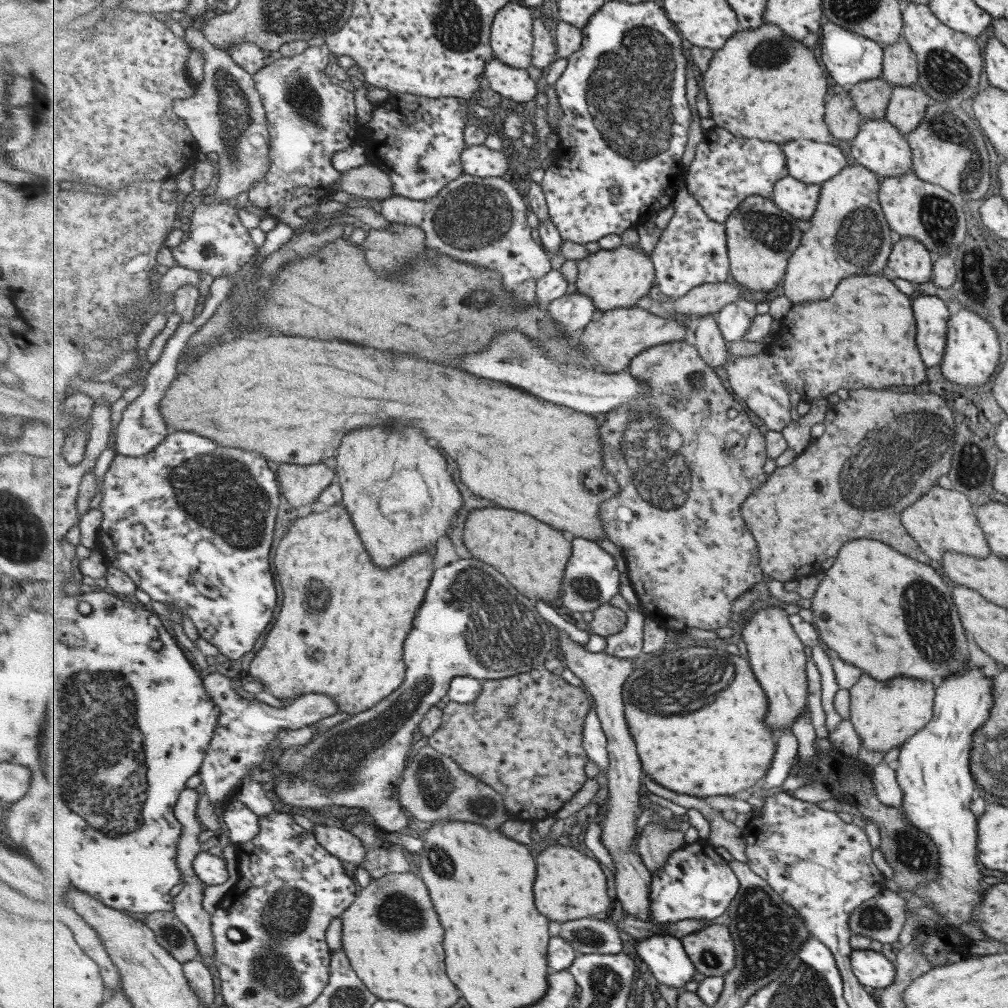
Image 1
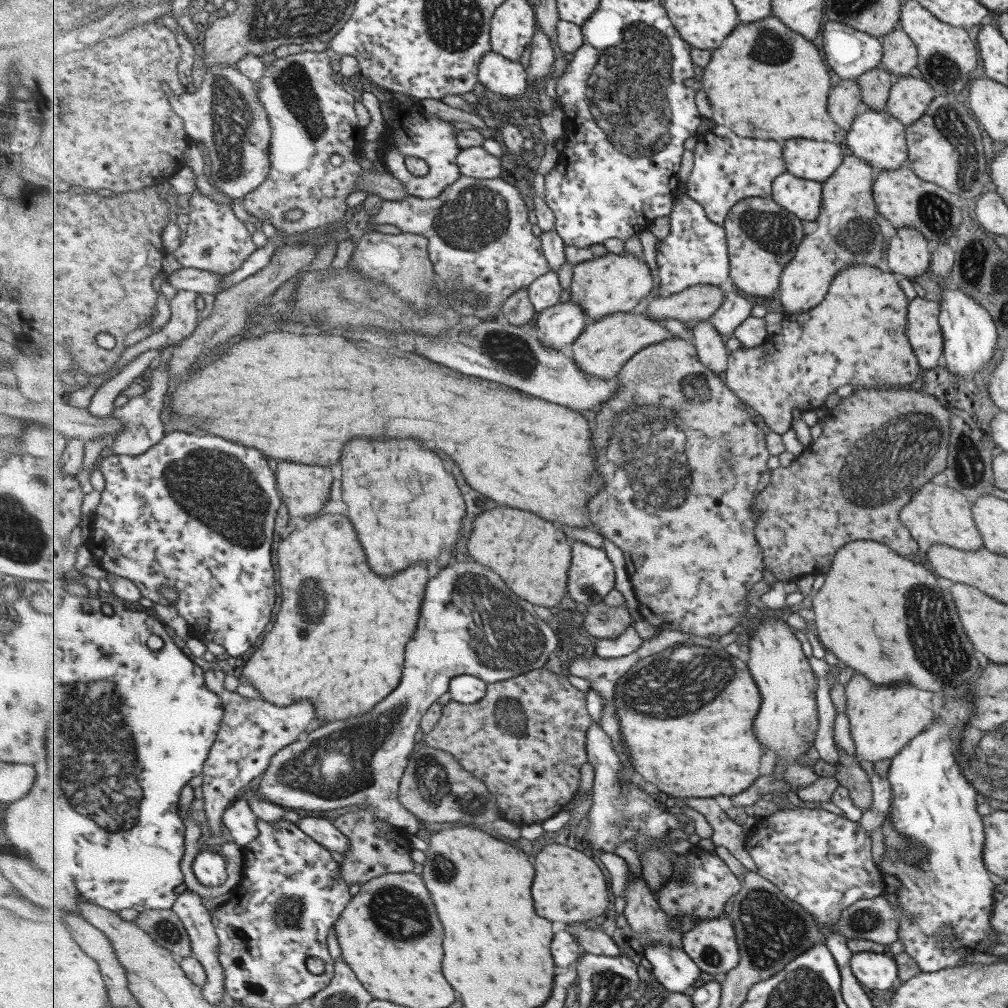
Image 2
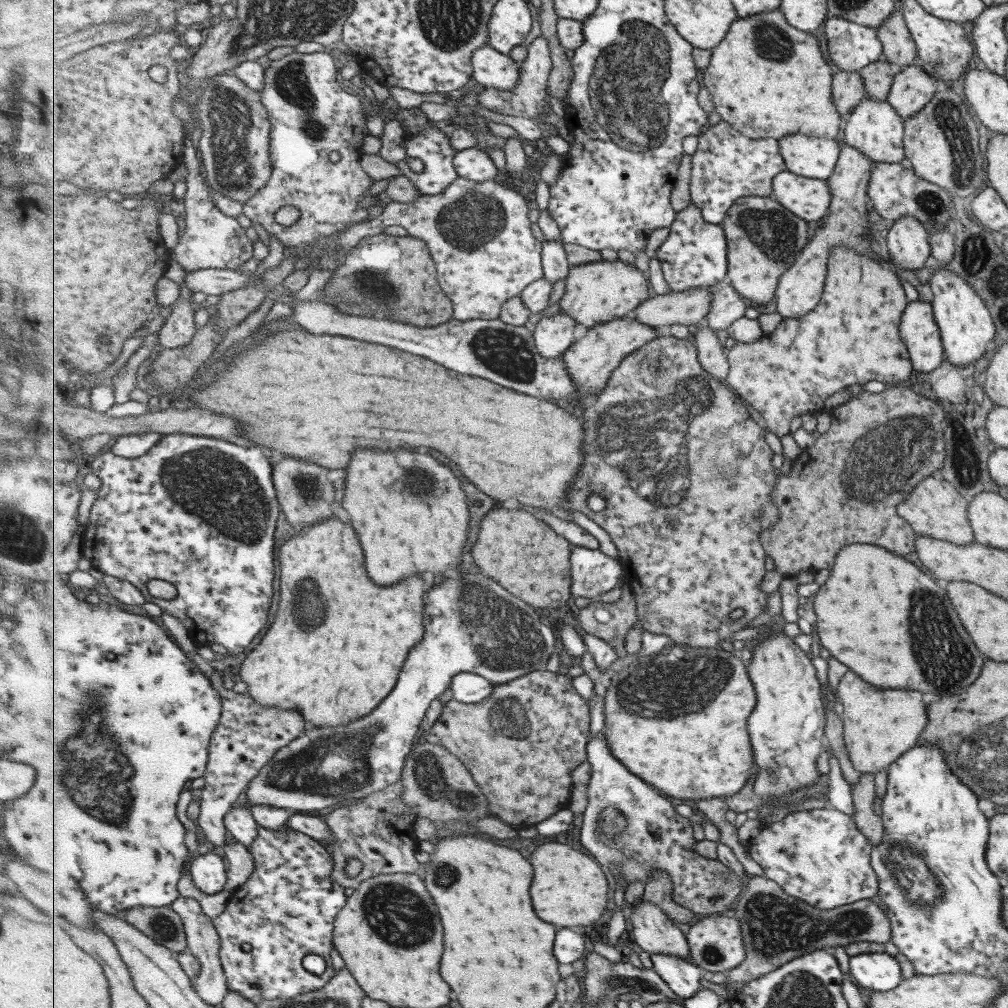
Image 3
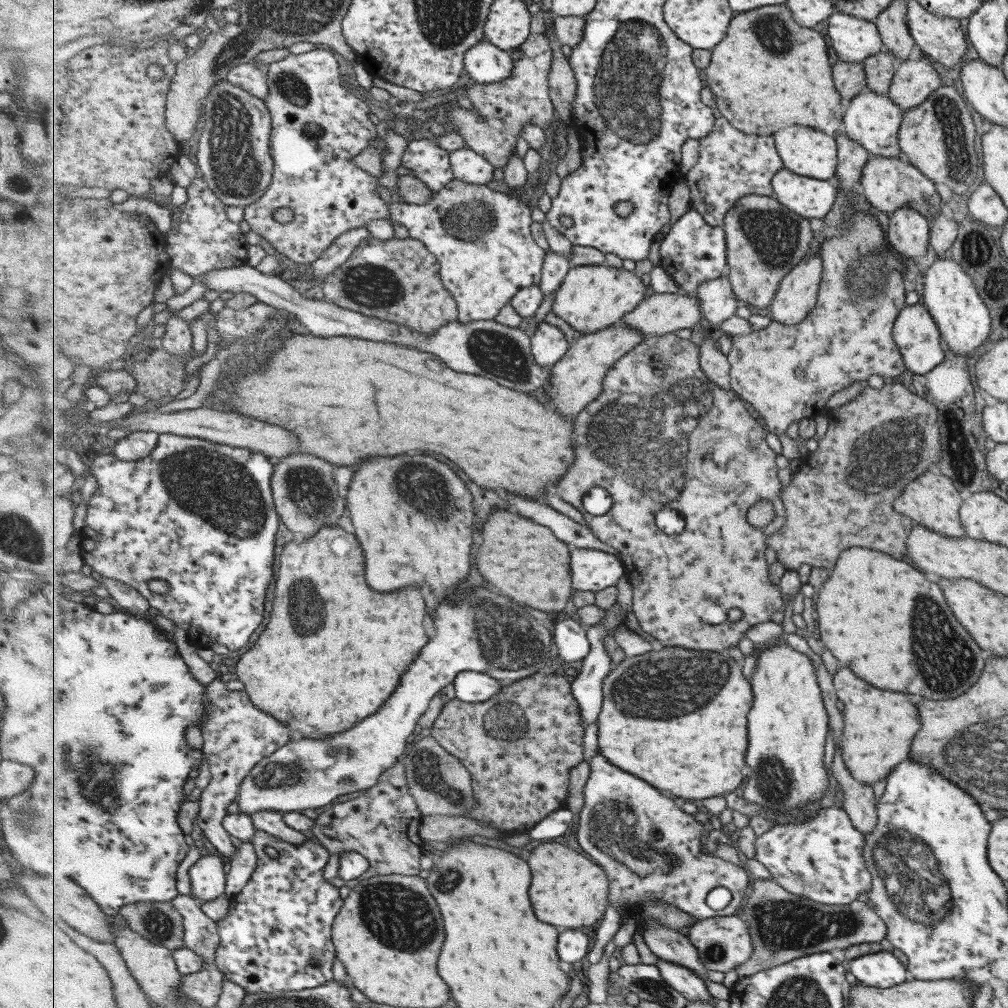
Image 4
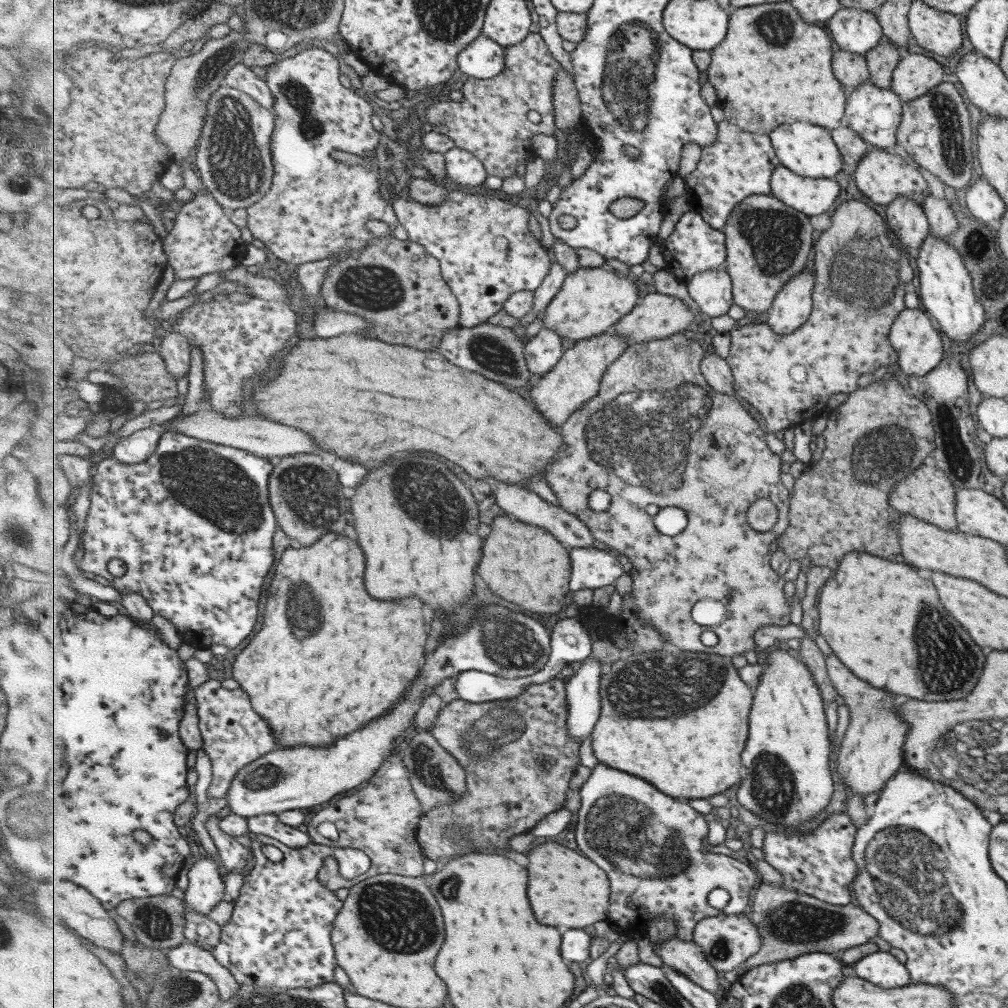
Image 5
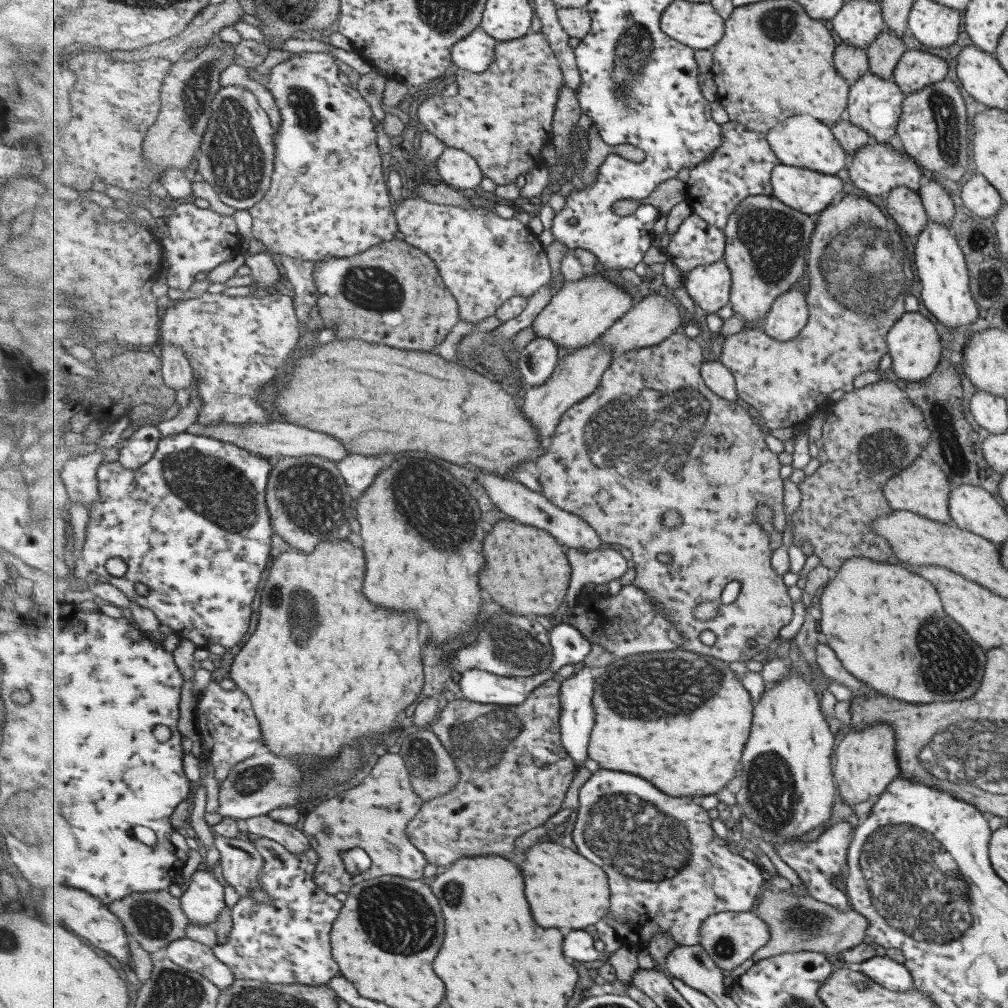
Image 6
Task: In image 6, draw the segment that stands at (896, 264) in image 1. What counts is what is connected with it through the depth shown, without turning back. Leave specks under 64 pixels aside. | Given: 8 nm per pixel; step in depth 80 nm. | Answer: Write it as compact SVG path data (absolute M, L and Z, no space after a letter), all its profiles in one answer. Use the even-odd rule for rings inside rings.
M898 186L884 196L885 209L898 229L909 238L918 236L928 218L921 205L917 191Z

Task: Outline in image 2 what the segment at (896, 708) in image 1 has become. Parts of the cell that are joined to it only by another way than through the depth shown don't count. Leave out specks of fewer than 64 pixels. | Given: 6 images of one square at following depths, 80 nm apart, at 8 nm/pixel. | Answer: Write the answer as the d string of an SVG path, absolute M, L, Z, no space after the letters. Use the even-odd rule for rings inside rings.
M859 674L853 675L843 688L846 698L844 713L849 720L849 734L856 759L872 763L892 759L911 738L923 732L934 720L932 692L929 690L919 690L905 682L875 685Z

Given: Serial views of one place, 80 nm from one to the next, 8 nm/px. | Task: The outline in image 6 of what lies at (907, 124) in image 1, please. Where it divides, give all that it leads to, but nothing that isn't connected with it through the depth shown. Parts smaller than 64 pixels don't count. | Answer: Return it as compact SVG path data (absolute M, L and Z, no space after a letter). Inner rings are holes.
M906 50L892 70L892 80L905 95L946 78L947 63L936 55Z

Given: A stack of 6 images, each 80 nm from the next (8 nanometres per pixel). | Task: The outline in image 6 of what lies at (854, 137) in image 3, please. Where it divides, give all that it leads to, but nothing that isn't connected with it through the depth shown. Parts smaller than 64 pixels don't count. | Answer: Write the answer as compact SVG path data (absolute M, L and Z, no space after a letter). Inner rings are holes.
M868 71L849 86L847 120L861 130L865 130L867 135L876 140L877 143L888 144L889 138L896 132L896 124L900 115L900 104L903 99L904 94L892 80L883 80Z

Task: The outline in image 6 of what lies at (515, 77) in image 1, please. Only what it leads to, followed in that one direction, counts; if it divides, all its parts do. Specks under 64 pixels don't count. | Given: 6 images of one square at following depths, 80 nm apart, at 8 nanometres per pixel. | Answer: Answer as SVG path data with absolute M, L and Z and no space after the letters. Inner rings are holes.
M480 25L467 38L452 48L454 64L471 72L487 72L496 59L499 41L487 34Z

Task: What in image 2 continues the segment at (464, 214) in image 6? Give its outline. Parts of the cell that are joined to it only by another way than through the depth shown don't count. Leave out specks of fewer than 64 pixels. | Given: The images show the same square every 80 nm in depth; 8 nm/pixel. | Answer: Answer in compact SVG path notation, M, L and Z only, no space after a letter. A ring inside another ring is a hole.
M463 175L437 198L423 199L411 196L399 202L385 201L379 211L372 213L371 223L366 232L375 231L375 226L381 223L393 224L408 233L427 235L430 259L434 263L437 278L451 306L459 311L461 316L498 320L501 317L503 303L508 298L551 272L544 246L541 246L541 240L533 234L533 223L529 222L529 217L529 208L521 192L513 184L499 177L481 180ZM469 294L474 296L474 300L467 299L470 297Z

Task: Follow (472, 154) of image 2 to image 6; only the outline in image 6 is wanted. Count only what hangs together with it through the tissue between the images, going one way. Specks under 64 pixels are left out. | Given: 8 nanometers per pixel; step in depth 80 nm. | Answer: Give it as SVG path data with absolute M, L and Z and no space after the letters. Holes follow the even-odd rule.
M448 148L436 162L441 181L456 188L475 188L483 182L483 172L475 157L465 150Z

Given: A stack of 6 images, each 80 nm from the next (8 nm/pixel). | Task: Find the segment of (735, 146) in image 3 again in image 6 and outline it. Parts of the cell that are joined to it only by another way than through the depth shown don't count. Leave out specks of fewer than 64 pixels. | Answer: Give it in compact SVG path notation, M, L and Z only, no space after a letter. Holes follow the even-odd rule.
M731 120L723 123L722 127L723 146L719 146L707 162L694 168L686 182L687 201L692 213L720 229L727 226L735 210L750 197L774 194L773 170L782 164L768 142L768 134L749 130Z

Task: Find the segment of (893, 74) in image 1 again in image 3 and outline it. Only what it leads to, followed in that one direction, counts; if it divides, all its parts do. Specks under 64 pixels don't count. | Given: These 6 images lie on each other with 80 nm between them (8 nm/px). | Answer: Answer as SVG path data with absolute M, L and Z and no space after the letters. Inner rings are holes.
M899 6L875 30L882 44L882 58L895 69L909 66L915 58L916 48L905 26Z

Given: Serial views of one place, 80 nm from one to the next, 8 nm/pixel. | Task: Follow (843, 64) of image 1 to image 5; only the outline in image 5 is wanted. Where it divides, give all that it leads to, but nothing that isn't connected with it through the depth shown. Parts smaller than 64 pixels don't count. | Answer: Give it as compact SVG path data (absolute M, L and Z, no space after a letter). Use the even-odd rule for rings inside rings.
M841 8L825 24L836 48L853 54L864 56L883 39L875 12Z

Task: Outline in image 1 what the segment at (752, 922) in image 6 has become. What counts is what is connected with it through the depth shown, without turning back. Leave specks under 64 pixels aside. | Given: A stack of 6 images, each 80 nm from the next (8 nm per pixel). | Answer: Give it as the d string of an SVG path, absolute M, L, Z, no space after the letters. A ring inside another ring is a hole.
M711 924L682 938L699 973L723 977L737 965L737 947L729 926Z

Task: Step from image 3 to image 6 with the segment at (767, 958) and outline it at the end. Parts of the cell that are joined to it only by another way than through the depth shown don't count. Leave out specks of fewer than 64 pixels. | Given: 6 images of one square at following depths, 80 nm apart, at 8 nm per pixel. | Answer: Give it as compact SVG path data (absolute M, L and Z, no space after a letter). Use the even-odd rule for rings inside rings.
M765 890L758 899L754 913L759 915L771 931L771 940L751 958L759 961L773 958L784 952L807 952L834 954L861 944L867 934L868 920L851 908L839 910L811 896L790 894L787 891Z

